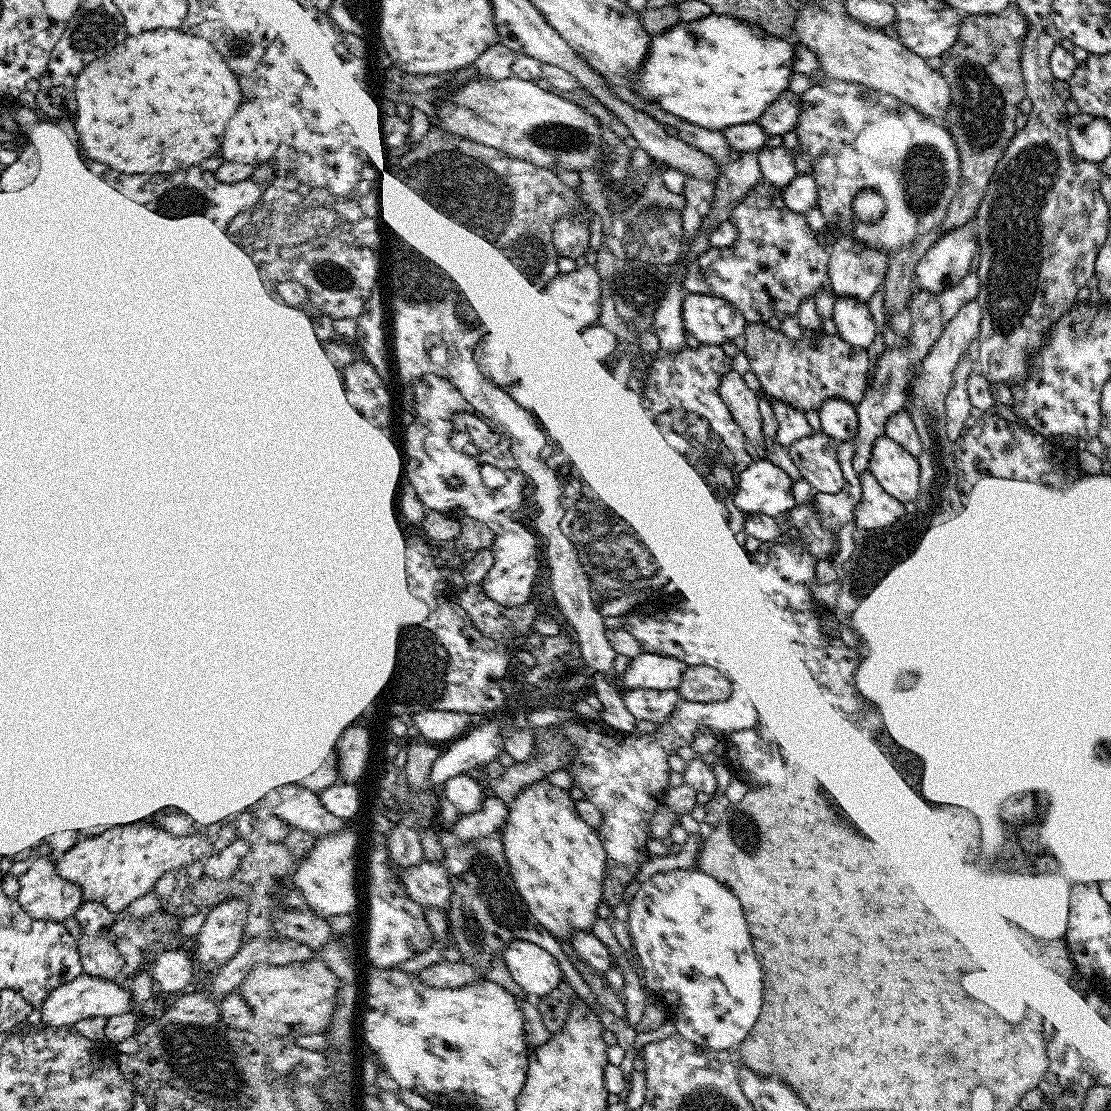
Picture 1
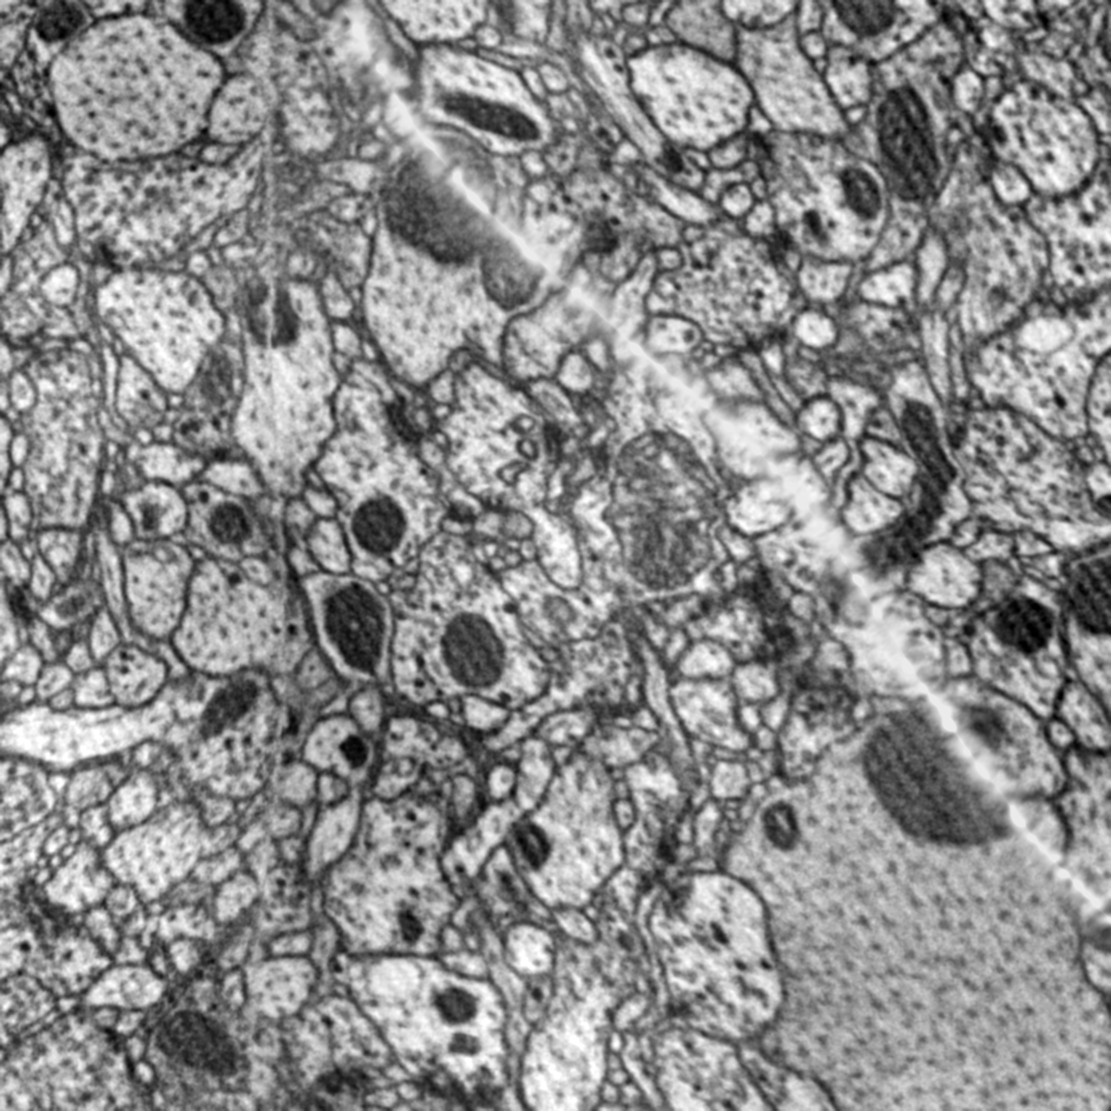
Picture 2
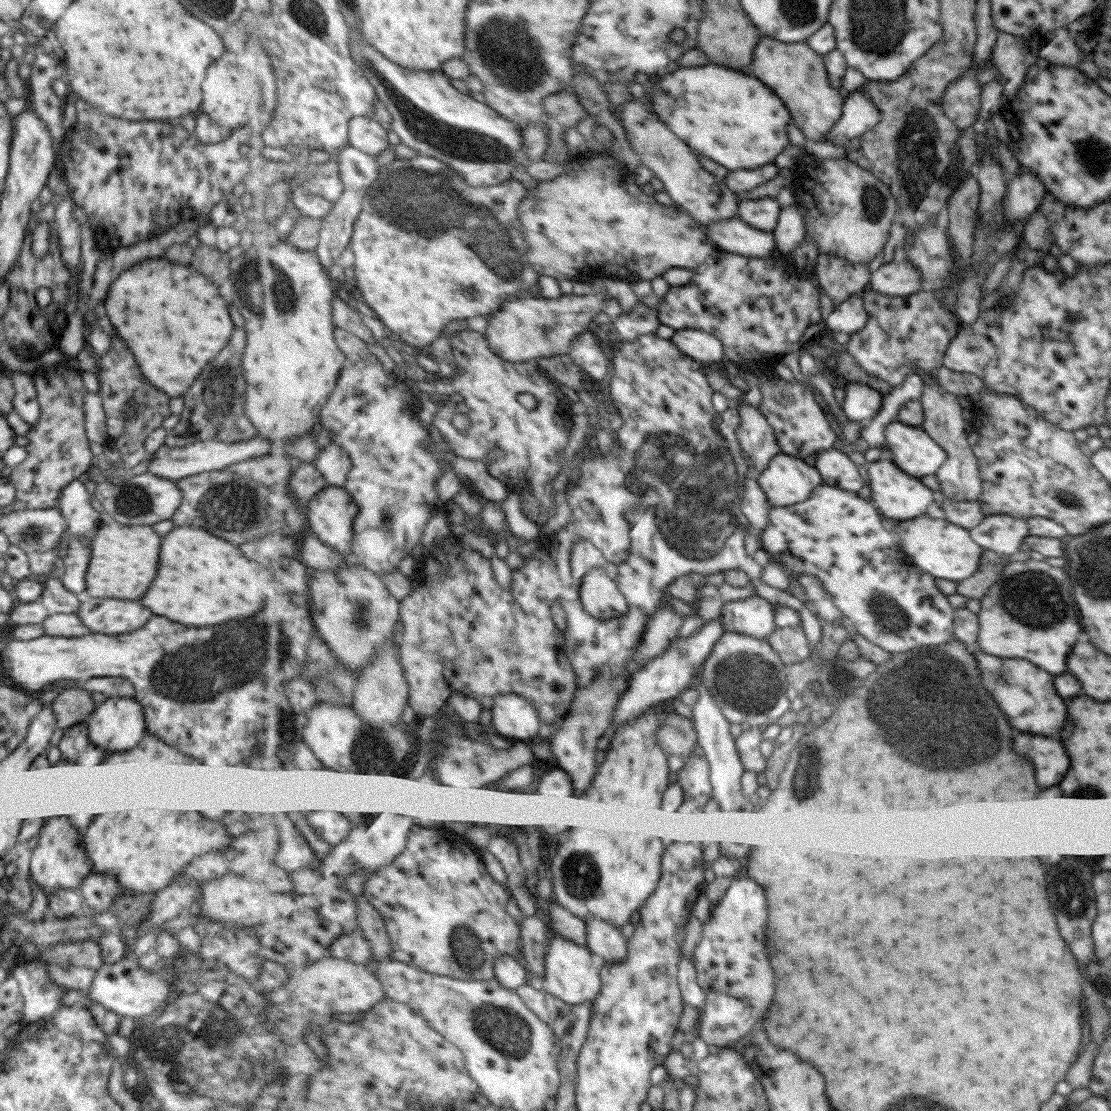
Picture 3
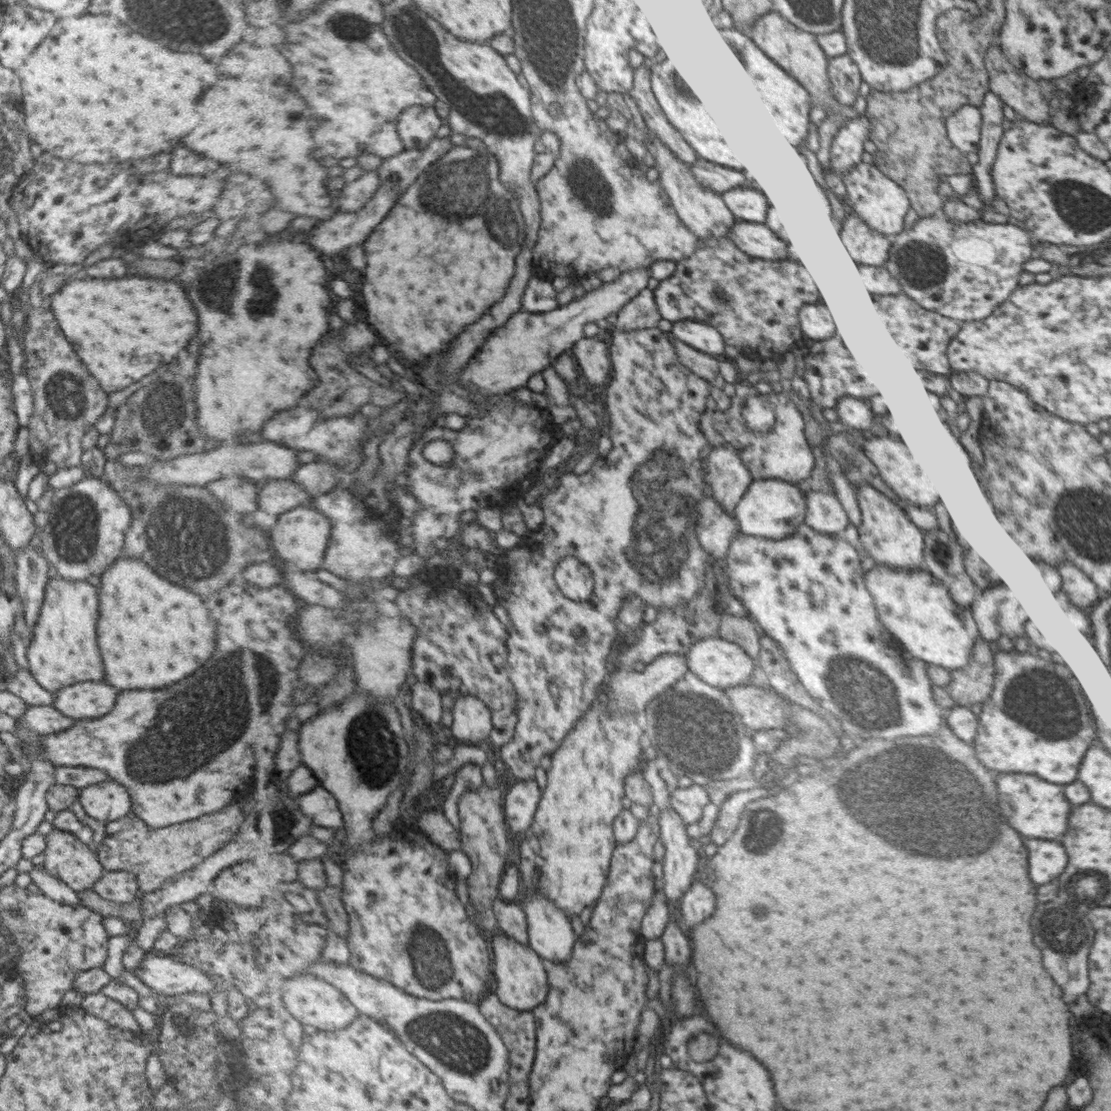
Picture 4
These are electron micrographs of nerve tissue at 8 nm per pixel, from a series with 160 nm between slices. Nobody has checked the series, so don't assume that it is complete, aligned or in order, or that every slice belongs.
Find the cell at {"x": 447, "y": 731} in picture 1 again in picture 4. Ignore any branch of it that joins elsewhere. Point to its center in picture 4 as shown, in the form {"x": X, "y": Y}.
{"x": 471, "y": 718}

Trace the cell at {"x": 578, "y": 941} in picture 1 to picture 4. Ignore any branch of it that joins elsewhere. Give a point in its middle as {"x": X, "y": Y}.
{"x": 553, "y": 933}

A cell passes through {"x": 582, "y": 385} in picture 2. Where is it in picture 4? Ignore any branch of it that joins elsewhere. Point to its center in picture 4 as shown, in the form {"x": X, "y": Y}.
{"x": 594, "y": 357}

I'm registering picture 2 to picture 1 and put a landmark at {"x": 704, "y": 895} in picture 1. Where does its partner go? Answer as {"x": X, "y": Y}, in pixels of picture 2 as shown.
{"x": 723, "y": 894}

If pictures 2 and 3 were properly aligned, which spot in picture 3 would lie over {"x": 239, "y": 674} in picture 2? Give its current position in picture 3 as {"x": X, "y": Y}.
{"x": 222, "y": 638}

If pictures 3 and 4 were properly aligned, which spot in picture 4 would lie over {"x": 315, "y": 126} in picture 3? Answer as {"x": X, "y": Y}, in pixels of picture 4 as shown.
{"x": 354, "y": 129}

